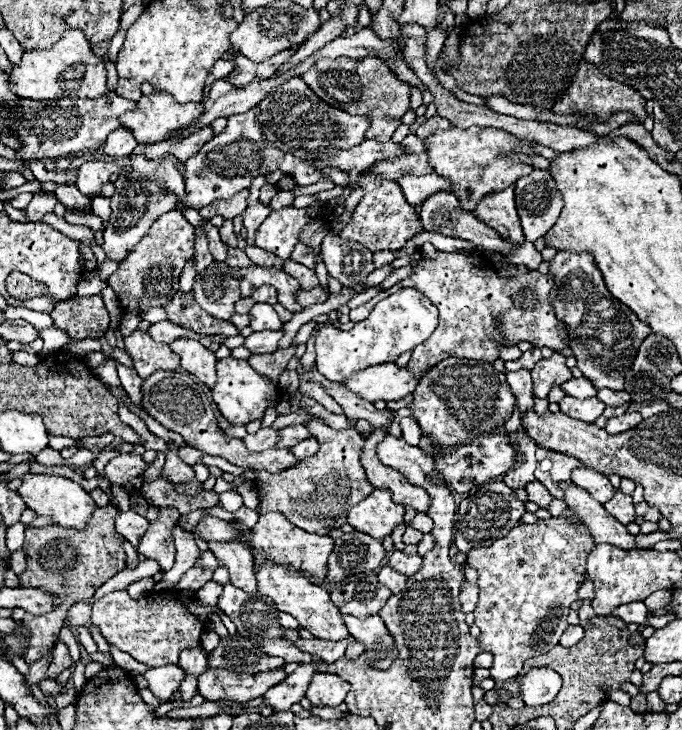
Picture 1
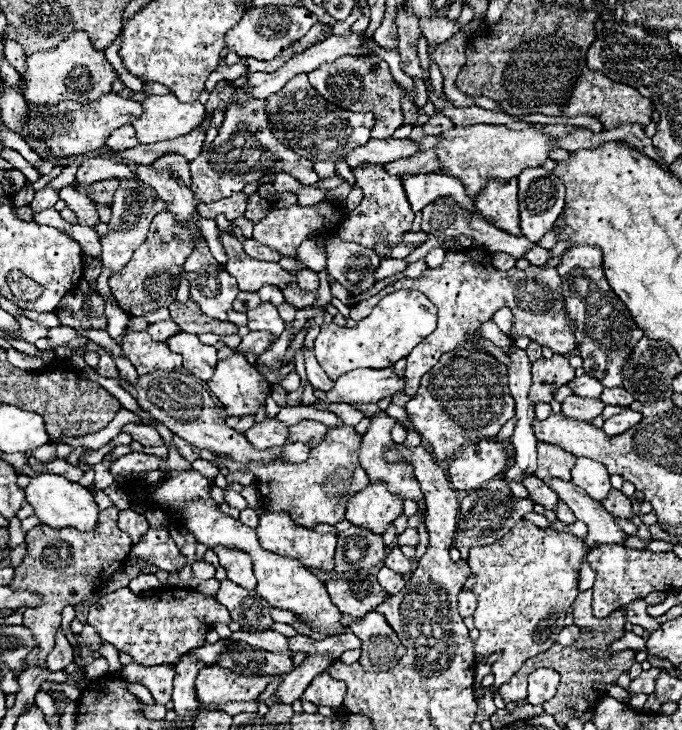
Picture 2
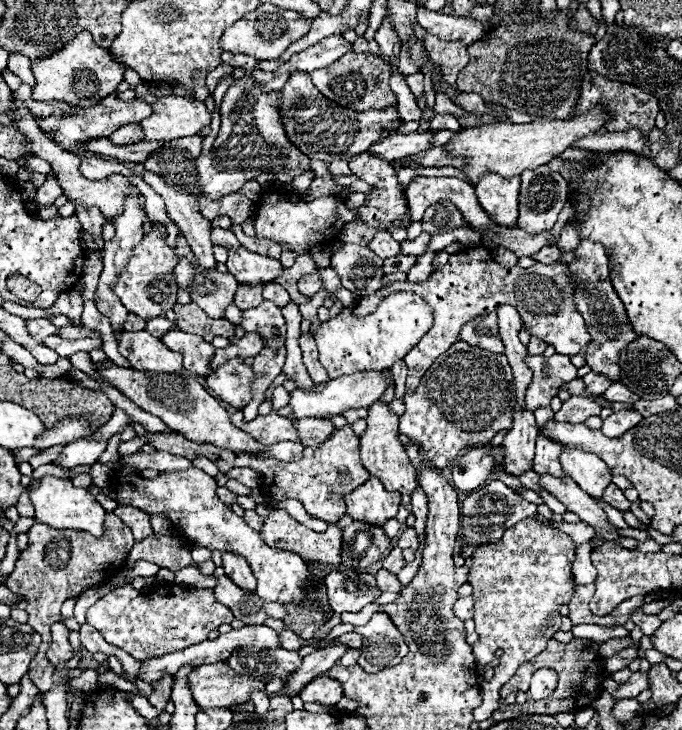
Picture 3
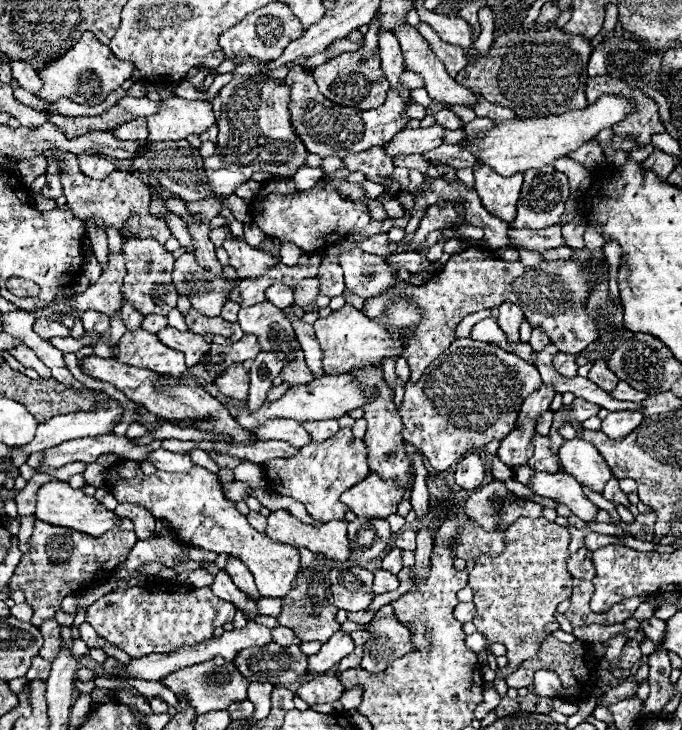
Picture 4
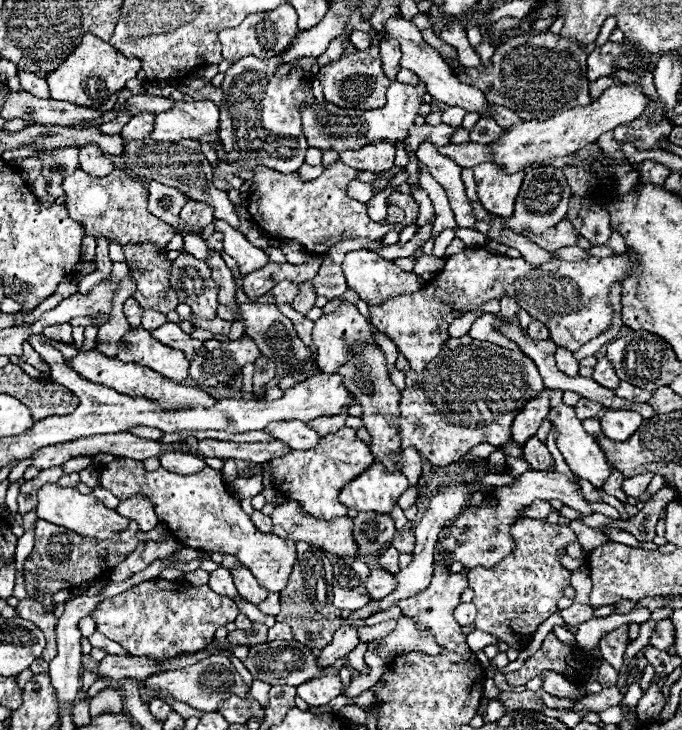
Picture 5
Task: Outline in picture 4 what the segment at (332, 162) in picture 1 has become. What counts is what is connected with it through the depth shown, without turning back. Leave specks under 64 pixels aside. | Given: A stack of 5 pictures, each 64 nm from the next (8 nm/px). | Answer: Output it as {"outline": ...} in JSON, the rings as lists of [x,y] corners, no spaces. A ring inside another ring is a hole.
{"outline":[[[430,126],[430,128],[406,128],[390,140],[386,146],[386,152],[390,156],[396,154],[422,154],[428,152],[430,148],[436,148],[442,144],[442,138],[446,134],[446,128],[442,126]]]}

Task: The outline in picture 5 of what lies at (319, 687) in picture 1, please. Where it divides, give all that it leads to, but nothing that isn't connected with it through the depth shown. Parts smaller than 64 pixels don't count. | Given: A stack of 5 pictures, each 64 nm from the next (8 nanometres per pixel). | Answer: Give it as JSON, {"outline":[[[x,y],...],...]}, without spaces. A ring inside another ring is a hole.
{"outline":[[[326,674],[320,676],[318,680],[308,680],[306,684],[298,686],[298,696],[308,706],[324,706],[340,694],[342,694],[342,680],[336,674]]]}

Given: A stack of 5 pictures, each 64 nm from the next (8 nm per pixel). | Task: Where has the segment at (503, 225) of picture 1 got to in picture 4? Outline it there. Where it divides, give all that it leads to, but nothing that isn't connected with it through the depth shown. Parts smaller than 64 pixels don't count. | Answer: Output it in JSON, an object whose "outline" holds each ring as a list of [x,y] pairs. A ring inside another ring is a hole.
{"outline":[[[478,166],[474,168],[474,178],[476,178],[476,192],[482,200],[482,206],[506,220],[508,224],[514,220],[514,212],[516,212],[516,200],[518,200],[518,192],[522,188],[522,172],[514,174],[514,176],[500,176],[496,174],[490,166]]]}

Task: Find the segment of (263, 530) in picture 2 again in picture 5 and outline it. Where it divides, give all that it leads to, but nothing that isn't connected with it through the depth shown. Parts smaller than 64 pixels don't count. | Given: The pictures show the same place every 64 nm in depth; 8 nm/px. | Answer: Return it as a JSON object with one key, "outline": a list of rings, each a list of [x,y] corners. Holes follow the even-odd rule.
{"outline":[[[286,500],[278,508],[274,508],[270,518],[274,522],[274,534],[280,538],[294,540],[294,542],[308,542],[334,556],[354,556],[358,552],[358,546],[352,536],[354,520],[350,516],[342,516],[338,520],[318,520],[318,518],[310,516],[308,512],[304,512],[302,506],[296,504],[296,500]]]}

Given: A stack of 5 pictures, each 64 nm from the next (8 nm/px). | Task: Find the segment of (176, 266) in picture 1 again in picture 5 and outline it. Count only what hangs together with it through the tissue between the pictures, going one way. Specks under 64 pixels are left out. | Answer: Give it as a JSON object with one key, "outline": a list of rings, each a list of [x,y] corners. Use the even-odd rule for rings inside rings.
{"outline":[[[128,244],[124,248],[124,254],[136,280],[134,298],[138,300],[138,304],[144,310],[154,308],[162,314],[176,310],[178,298],[168,284],[172,262],[166,260],[166,252],[158,252],[152,244]],[[140,270],[144,270],[144,274],[140,274]]]}

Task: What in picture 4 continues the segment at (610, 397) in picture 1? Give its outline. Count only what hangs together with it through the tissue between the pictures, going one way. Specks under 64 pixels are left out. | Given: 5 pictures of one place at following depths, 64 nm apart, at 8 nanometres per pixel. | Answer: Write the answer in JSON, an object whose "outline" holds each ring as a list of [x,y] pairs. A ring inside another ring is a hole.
{"outline":[[[618,382],[618,386],[610,392],[612,394],[612,398],[616,398],[616,400],[628,400],[628,402],[642,402],[648,394],[646,392],[638,392],[638,390],[634,390],[634,388],[630,388],[626,382]]]}

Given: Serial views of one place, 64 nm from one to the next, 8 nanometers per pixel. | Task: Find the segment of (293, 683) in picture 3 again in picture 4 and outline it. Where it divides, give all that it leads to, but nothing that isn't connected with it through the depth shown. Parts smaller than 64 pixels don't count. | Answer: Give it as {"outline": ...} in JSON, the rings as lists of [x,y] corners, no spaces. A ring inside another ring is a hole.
{"outline":[[[338,630],[322,648],[318,654],[310,656],[310,674],[332,670],[344,656],[348,656],[356,648],[352,636],[348,632]]]}

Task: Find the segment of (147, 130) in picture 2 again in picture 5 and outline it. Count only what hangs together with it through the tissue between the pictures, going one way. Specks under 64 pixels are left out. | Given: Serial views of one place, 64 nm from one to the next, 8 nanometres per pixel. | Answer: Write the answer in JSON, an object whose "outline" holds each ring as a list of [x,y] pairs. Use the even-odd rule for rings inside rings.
{"outline":[[[212,100],[176,102],[172,110],[156,114],[154,140],[200,140],[200,136],[216,132],[220,122],[218,106]]]}

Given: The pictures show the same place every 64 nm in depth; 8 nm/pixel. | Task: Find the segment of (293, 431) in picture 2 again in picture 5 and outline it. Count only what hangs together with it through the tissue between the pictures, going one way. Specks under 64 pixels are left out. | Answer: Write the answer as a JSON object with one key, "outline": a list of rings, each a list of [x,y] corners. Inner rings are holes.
{"outline":[[[344,408],[338,416],[320,416],[318,420],[312,420],[310,426],[312,426],[320,436],[326,436],[326,434],[336,432],[338,428],[342,428],[346,418],[348,418],[348,408]]]}

